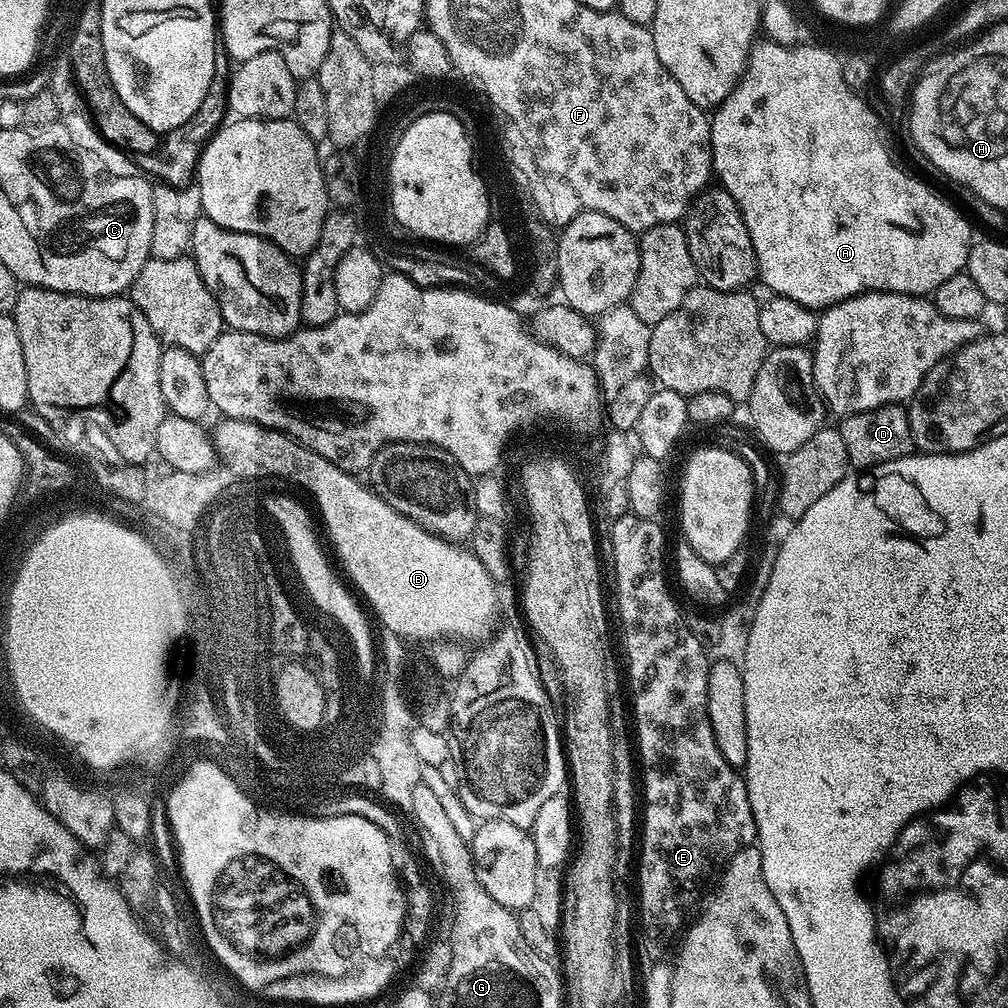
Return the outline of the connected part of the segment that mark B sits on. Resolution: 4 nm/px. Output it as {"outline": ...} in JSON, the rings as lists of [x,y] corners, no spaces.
{"outline":[[[251,420],[219,421],[214,432],[214,452],[232,467],[231,474],[245,481],[259,481],[262,476],[289,476],[300,488],[305,488],[316,499],[320,516],[328,527],[328,536],[335,555],[348,571],[347,579],[356,583],[355,591],[368,599],[367,607],[376,611],[376,616],[391,631],[391,635],[406,635],[412,642],[432,640],[435,636],[476,636],[492,620],[496,608],[497,585],[486,574],[482,562],[467,547],[449,542],[418,526],[409,516],[398,514],[367,483],[359,484],[351,472],[344,472],[334,462],[322,458],[305,444],[299,444],[291,436],[274,428],[263,428]]]}

